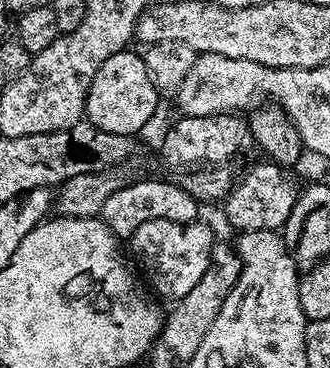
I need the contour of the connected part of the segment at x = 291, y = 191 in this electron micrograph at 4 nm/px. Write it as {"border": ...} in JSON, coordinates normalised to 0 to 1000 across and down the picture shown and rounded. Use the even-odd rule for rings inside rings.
{"border":[[[806,432],[788,440],[788,448],[755,451],[727,481],[721,473],[718,489],[670,549],[676,579],[712,628],[855,625],[906,538],[909,495],[894,495],[873,462]]]}

